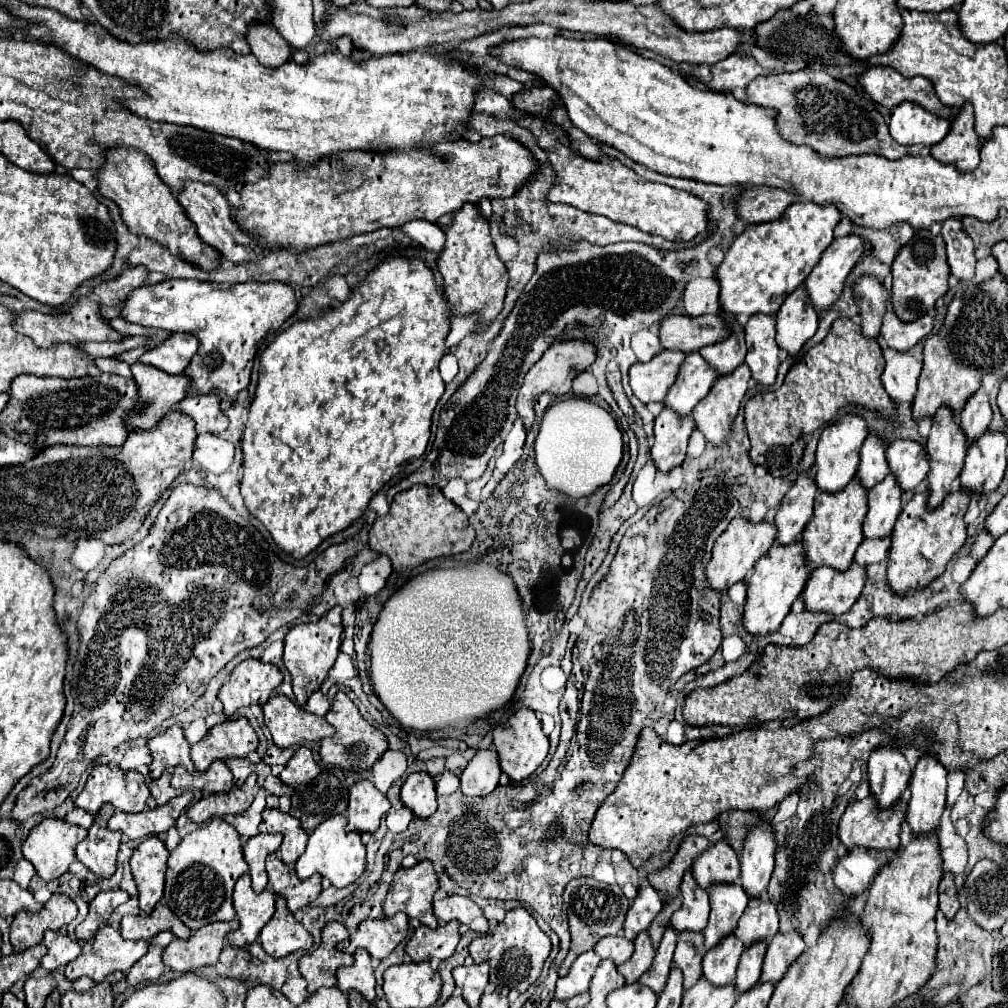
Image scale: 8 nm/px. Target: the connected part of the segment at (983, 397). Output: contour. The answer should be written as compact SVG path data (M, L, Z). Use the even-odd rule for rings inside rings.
M980 388L966 400L964 410L960 412L960 426L966 432L966 436L974 440L988 430L990 420L992 420L992 408L988 402L988 394L984 388Z

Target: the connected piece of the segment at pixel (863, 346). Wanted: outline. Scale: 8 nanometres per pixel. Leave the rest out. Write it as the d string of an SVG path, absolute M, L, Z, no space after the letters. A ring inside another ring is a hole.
M850 318L834 320L828 336L820 344L808 348L808 352L802 356L802 360L788 370L784 384L778 390L758 392L744 406L746 432L750 438L750 452L748 452L750 460L758 466L764 466L776 478L788 476L802 458L806 436L812 434L814 430L822 428L826 422L832 422L836 418L836 410L840 410L848 404L868 406L870 410L888 410L888 406L892 406L892 398L886 394L886 390L880 382L882 370L884 370L884 356L882 356L880 344L874 338L866 338L862 334L860 326L854 324Z

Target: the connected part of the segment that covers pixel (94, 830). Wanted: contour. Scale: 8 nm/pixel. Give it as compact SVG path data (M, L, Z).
M104 804L96 814L88 836L76 846L76 858L100 878L110 878L116 872L116 856L122 832L108 830L108 820L112 814L114 808Z

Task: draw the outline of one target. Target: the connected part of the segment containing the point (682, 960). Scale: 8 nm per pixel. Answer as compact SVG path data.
M684 930L678 934L674 964L684 974L684 988L696 984L696 980L702 976L704 954L706 954L706 948L704 948L704 934L702 932Z

